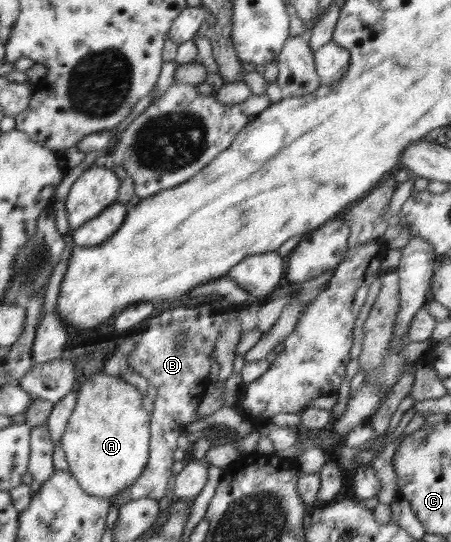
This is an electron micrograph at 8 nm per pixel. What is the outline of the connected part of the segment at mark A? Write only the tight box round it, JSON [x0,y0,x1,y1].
[61,367,150,503]

